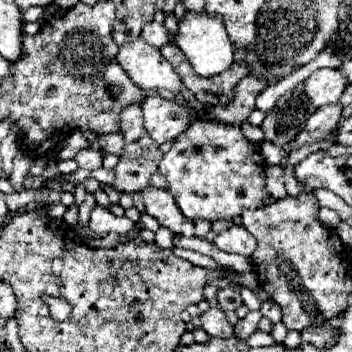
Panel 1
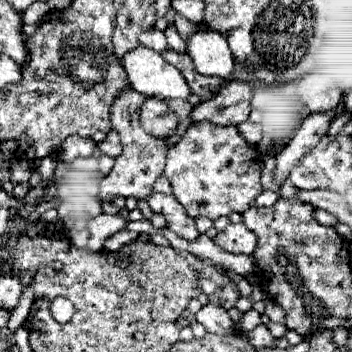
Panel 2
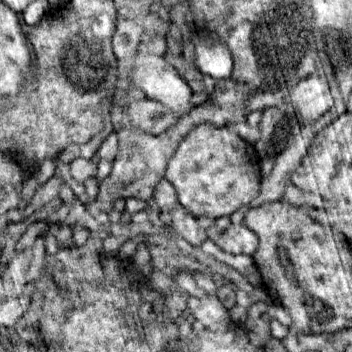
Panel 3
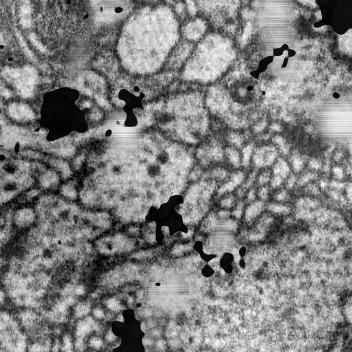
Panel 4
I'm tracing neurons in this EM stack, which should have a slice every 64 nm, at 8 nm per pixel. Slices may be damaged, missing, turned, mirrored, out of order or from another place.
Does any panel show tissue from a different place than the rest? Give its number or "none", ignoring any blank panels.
none

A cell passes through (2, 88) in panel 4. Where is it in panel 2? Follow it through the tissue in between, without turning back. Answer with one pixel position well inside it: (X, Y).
(351, 99)

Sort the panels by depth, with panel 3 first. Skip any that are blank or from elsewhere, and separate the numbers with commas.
3, 2, 1, 4

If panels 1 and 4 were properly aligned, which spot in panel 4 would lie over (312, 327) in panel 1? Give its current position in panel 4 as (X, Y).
(39, 327)

